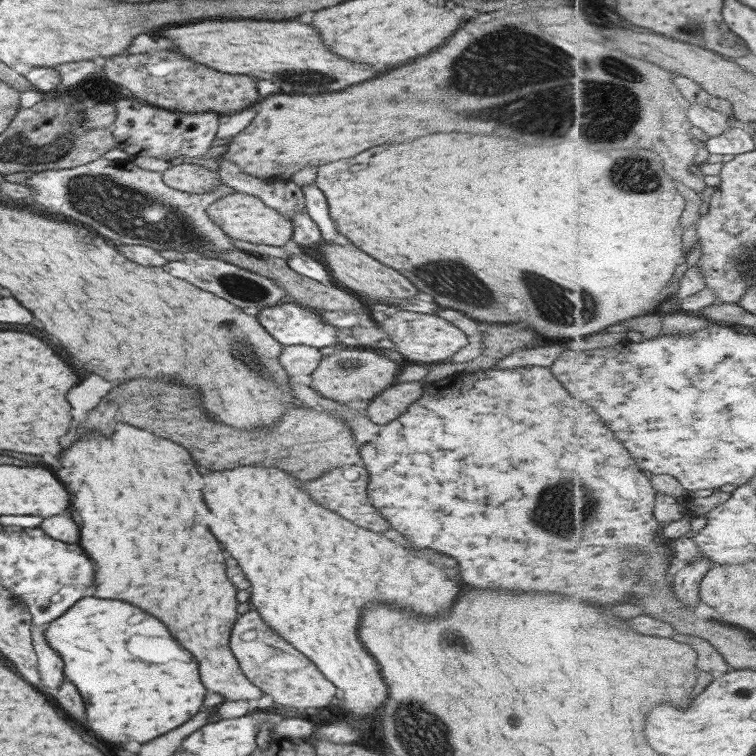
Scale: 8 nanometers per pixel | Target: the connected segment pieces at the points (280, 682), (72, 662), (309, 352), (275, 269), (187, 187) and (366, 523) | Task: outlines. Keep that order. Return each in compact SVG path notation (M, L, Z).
M248 612L248 614L242 614L238 620L236 620L236 624L234 624L234 628L232 628L232 638L230 638L230 648L232 648L232 652L234 652L234 656L238 658L238 662L240 662L240 668L242 668L242 672L246 674L246 678L250 678L250 682L254 682L262 692L266 692L266 694L270 694L273 698L273 701L276 702L276 707L279 707L278 704L282 704L284 708L324 708L324 706L328 706L330 704L330 700L334 698L334 694L336 694L336 688L334 688L334 684L330 684L322 674L320 674L320 670L304 656L304 654L298 654L298 650L296 650L293 646L290 646L288 642L284 642L282 638L278 638L278 634L274 634L264 622L262 622L262 618L256 614L256 612Z
M82 598L62 616L44 628L48 646L52 646L64 660L64 676L78 688L86 702L88 726L110 742L150 742L180 724L188 722L202 708L206 688L198 676L194 656L184 650L168 632L168 628L154 616L138 610L128 602Z
M283 346L279 363L290 377L300 376L300 374L311 375L323 358L320 349L313 346Z
M239 249L232 250L232 252L216 252L216 254L212 252L212 254L208 254L207 256L217 258L218 260L225 260L230 264L235 264L240 268L245 268L250 272L255 272L260 276L265 276L266 278L275 280L277 285L285 290L289 302L297 303L304 308L312 308L320 312L336 310L343 310L344 312L348 312L350 310L353 310L354 312L363 312L366 309L362 303L356 299L356 297L351 296L349 293L341 289L340 286L337 286L334 283L323 284L317 280L298 274L298 272L292 270L288 266L286 259L270 255L258 256Z
M192 163L169 167L163 172L163 181L170 188L190 194L206 194L224 183L220 172Z
M346 465L346 468L334 468L330 472L322 474L320 478L306 482L302 488L312 496L314 502L318 502L320 506L324 506L324 508L340 514L342 518L354 522L356 526L366 528L366 530L372 530L372 532L384 532L390 526L382 518L382 515L376 512L376 507L370 504L369 498L366 496L368 478L370 476L368 476L364 468L360 468L358 465Z

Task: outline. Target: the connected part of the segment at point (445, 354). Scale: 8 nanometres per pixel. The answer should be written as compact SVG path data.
M407 310L388 312L388 318L382 321L381 328L390 335L397 349L404 358L422 361L426 364L450 361L453 354L468 344L468 336L451 322L435 314L424 314Z

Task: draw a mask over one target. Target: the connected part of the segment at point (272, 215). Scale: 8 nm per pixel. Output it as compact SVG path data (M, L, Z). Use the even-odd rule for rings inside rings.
M227 194L208 206L206 214L232 239L244 240L244 242L252 242L252 244L282 247L292 238L293 224L291 219L266 206L261 198L254 195Z

